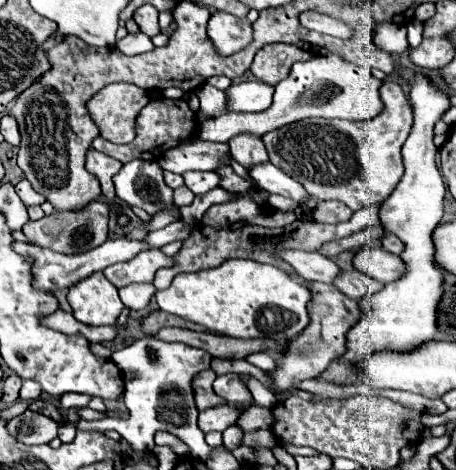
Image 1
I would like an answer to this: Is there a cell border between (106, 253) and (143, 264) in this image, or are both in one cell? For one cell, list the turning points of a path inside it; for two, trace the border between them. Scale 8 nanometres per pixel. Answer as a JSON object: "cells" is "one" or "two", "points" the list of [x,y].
{"cells":"two","points":[[104,271],[105,268],[119,262],[128,262],[141,252],[152,249]]}

